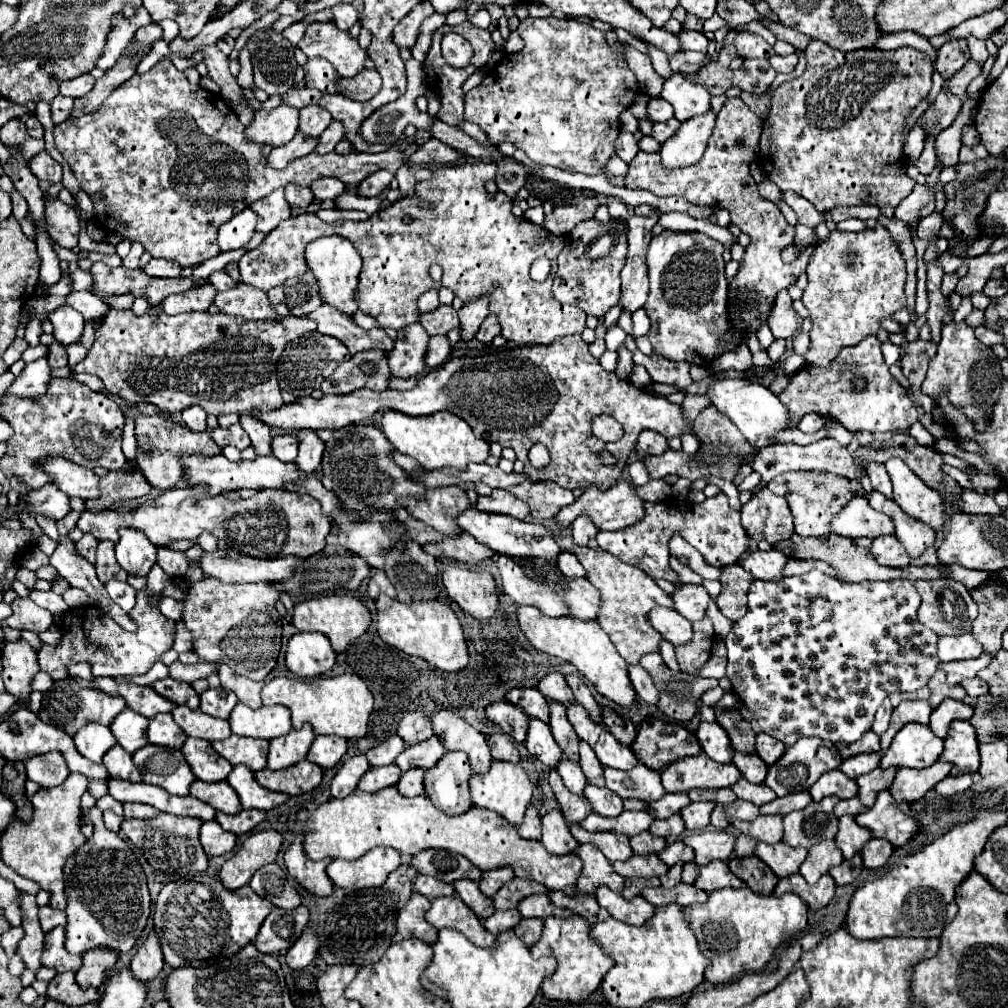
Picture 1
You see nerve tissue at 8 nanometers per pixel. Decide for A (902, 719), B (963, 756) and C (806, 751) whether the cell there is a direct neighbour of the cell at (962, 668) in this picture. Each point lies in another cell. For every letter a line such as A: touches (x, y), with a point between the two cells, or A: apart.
A: apart
B: apart
C: apart

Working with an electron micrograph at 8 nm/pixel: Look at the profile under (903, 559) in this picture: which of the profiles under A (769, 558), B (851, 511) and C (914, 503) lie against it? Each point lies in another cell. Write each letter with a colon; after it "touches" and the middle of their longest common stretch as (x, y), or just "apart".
A: apart
B: touches (883, 534)
C: apart

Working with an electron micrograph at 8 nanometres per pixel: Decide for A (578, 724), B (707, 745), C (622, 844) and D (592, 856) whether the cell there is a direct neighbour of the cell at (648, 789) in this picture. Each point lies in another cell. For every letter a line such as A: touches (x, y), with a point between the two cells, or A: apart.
A: touches (621, 769)
B: apart
C: apart
D: apart

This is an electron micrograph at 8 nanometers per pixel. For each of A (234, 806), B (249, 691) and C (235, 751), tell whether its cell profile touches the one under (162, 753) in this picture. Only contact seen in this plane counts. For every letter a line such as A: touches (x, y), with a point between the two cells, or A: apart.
A: touches (190, 785)
B: apart
C: apart

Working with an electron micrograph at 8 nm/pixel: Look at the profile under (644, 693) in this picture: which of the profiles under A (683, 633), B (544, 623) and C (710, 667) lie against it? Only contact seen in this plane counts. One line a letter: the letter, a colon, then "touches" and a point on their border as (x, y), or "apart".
A: apart
B: touches (630, 681)
C: apart

